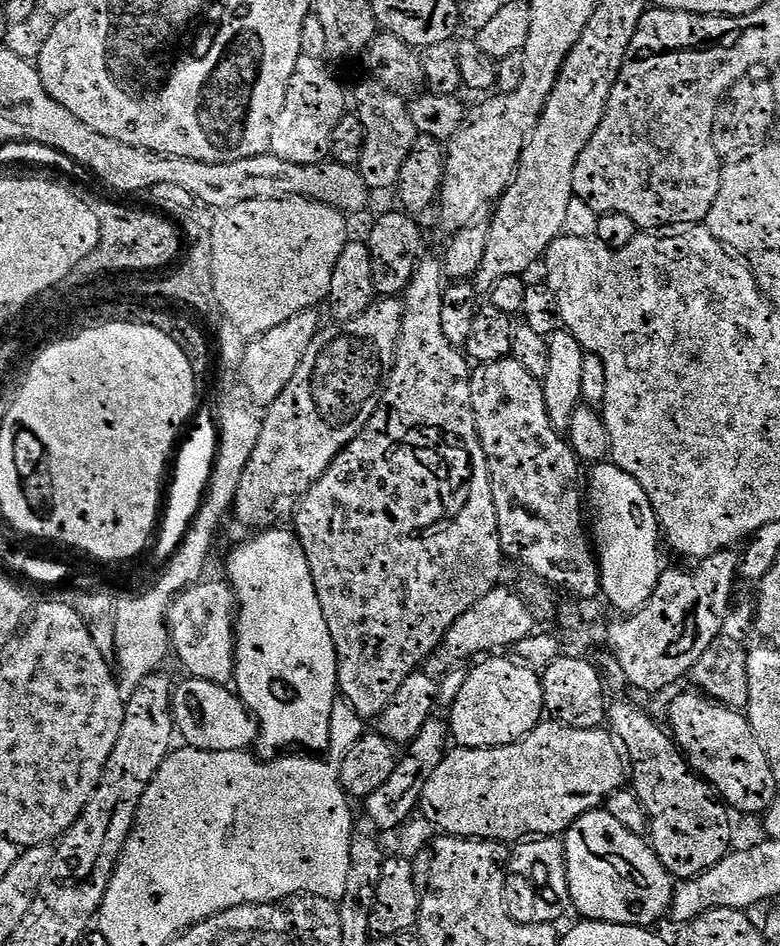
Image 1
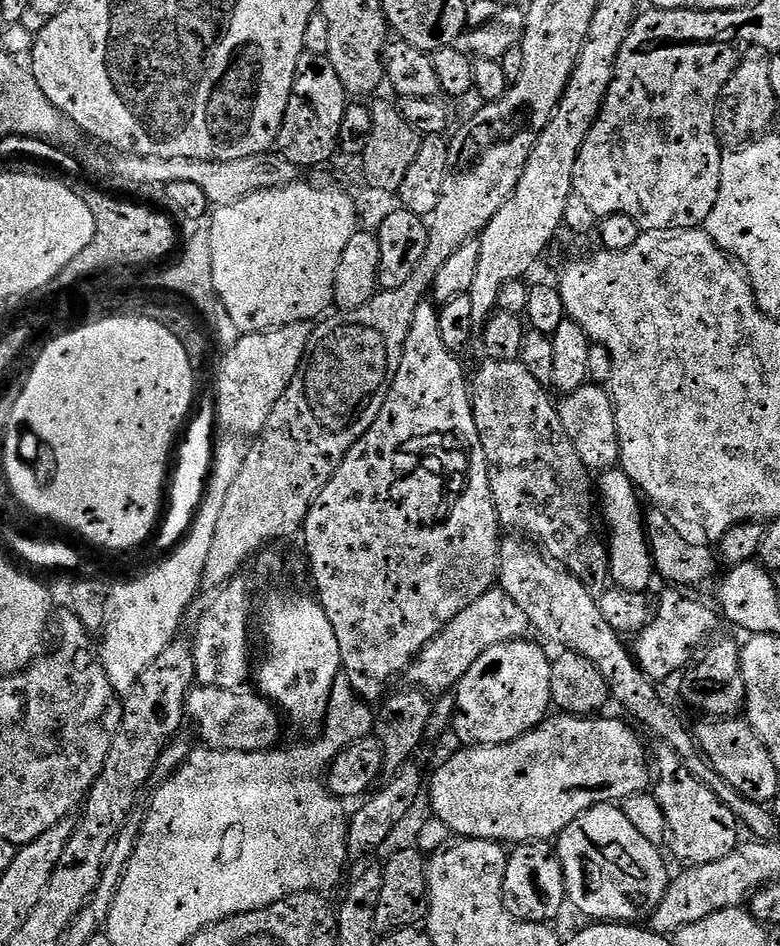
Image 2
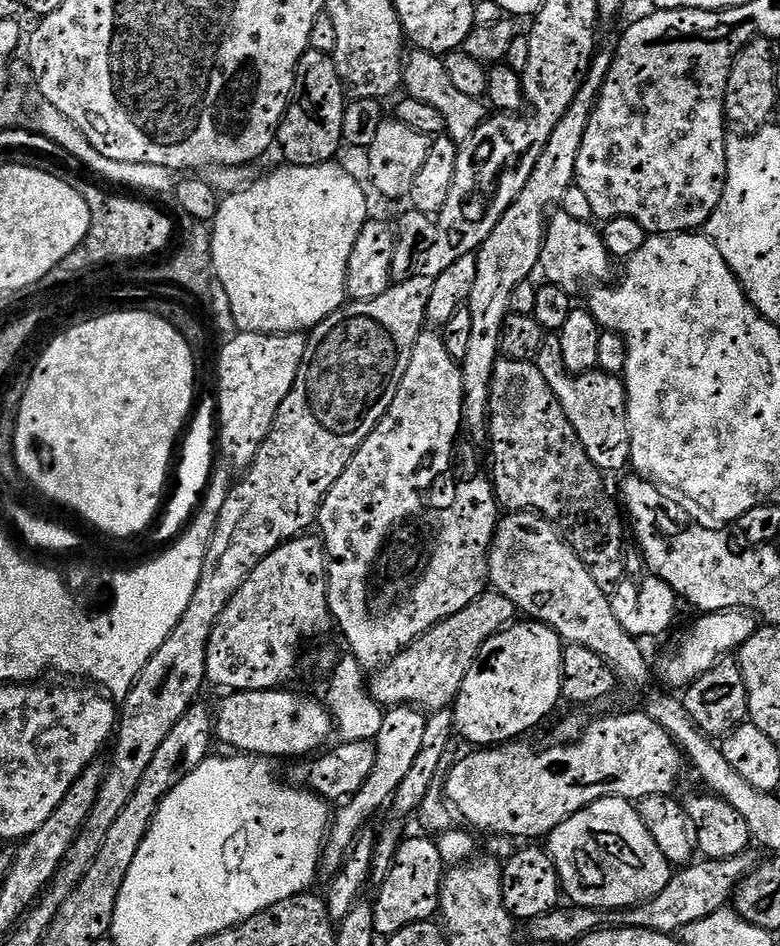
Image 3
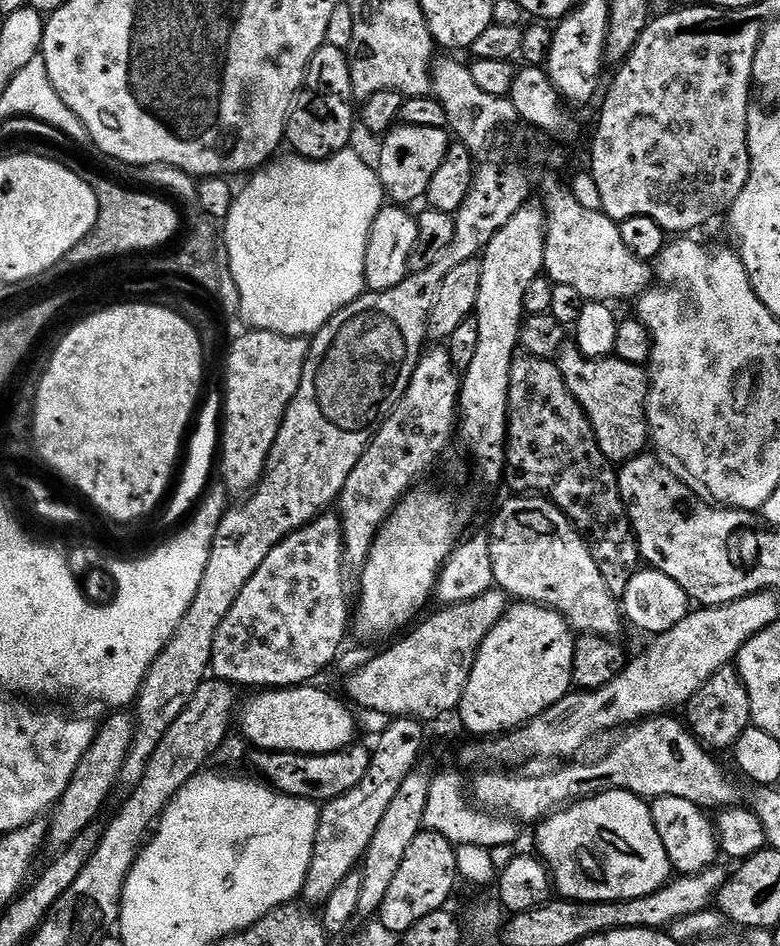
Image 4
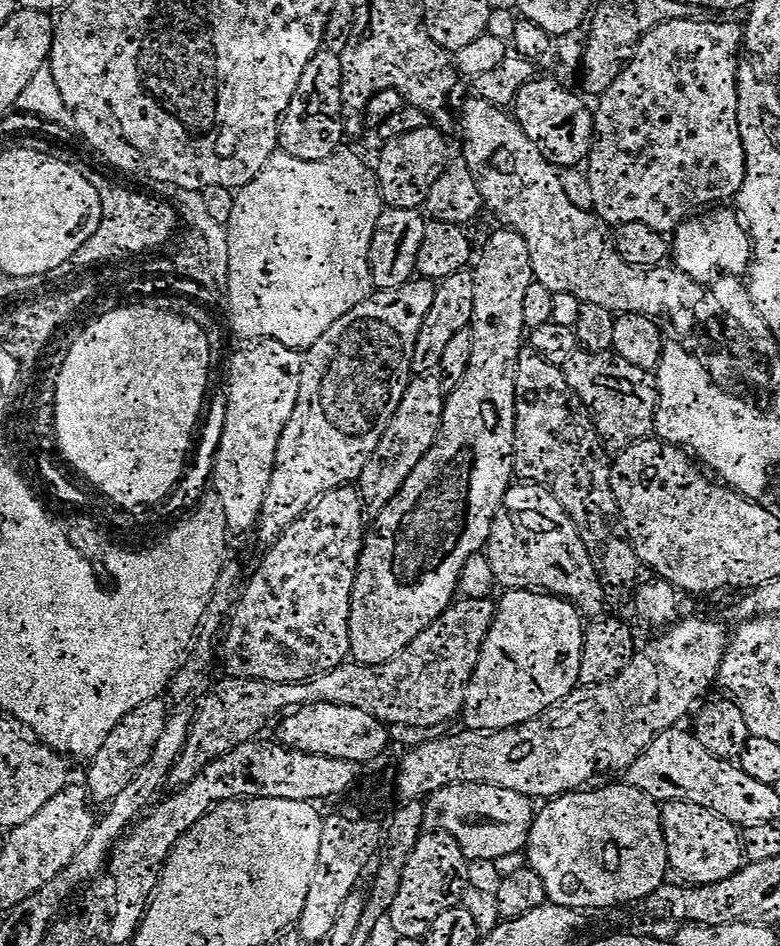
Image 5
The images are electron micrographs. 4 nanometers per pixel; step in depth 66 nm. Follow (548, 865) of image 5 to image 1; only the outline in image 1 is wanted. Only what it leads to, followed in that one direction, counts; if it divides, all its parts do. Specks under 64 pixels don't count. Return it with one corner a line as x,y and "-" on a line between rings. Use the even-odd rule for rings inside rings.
593,810
578,817
563,833
564,853
568,863
568,885
571,903
585,917
598,920
631,922
641,926
655,925
655,920
669,915
672,907
674,877
662,866
651,843
636,832
631,832
612,812

